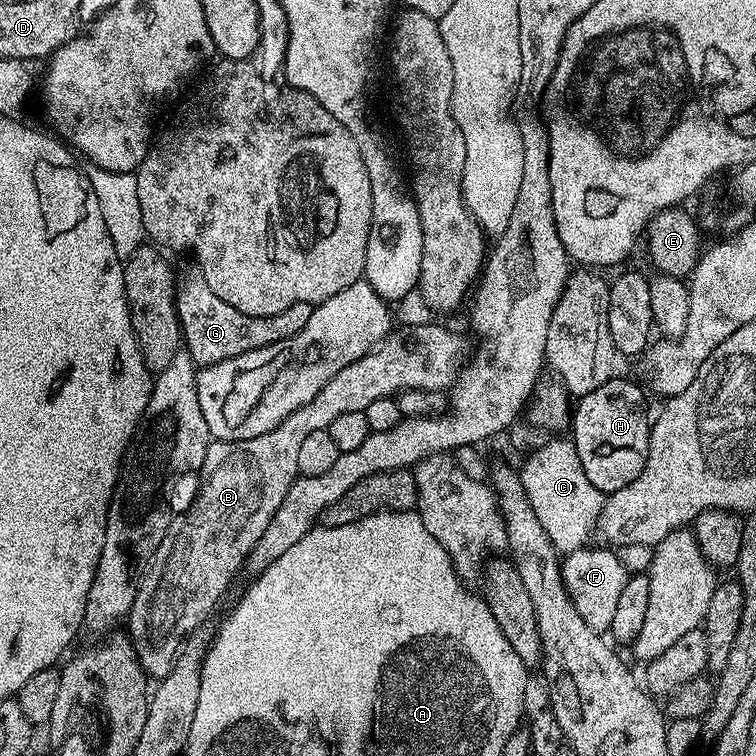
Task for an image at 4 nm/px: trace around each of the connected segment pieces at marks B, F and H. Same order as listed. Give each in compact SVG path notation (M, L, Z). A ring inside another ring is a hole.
M429 322L420 327L409 327L408 348L404 340L397 334L389 335L380 341L372 351L367 352L358 362L350 362L306 406L294 410L274 430L262 434L258 438L245 440L213 439L206 450L204 465L198 469L200 489L192 500L192 505L173 519L168 525L166 534L146 565L146 571L136 586L136 597L126 617L126 635L131 640L136 657L149 677L159 678L170 674L176 656L184 647L185 640L201 627L200 624L216 608L216 603L224 596L224 591L232 584L236 571L245 567L252 555L252 547L260 541L266 526L270 526L270 518L274 518L274 510L282 506L282 498L286 498L286 490L298 478L298 453L302 441L314 430L328 430L330 422L341 414L364 412L370 402L378 402L378 398L395 397L406 390L430 390L444 392L451 389L457 376L462 371L464 356L464 340L456 332L443 328L437 322Z
M585 546L567 553L563 557L560 569L570 602L574 602L574 610L578 610L582 622L586 622L586 626L590 626L595 632L604 634L612 627L614 609L618 606L622 590L628 584L630 573L611 547L592 547Z
M613 378L598 386L598 390L579 397L570 422L570 439L578 450L578 458L582 458L586 478L600 492L611 494L622 490L622 486L630 486L642 474L650 447L650 416L644 413L643 390L632 380Z

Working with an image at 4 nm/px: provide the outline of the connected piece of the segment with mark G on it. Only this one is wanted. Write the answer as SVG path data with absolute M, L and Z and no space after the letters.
M188 262L184 269L175 273L176 278L176 313L180 319L180 335L183 351L198 366L217 364L226 358L238 358L238 354L246 354L250 350L258 350L262 346L270 346L274 342L282 342L306 322L310 322L313 305L306 302L294 302L282 314L269 316L251 316L242 314L242 310L234 310L206 286L204 275L195 262Z

